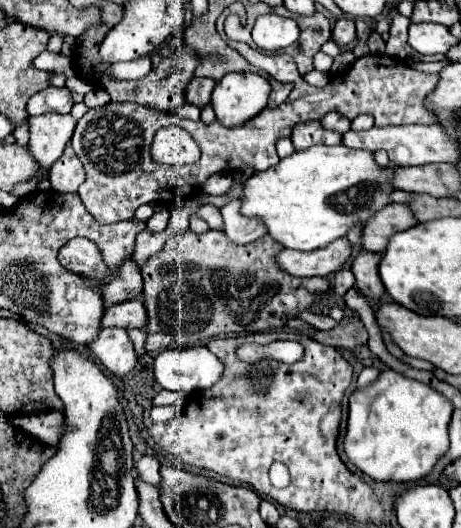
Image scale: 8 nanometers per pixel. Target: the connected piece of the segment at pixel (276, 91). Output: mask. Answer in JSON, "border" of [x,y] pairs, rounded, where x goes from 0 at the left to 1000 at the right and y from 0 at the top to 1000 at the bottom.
{"border":[[[584,155],[588,159],[588,178],[584,178],[584,205],[605,201],[610,193],[623,189],[627,174],[636,170],[636,159],[610,159],[610,155]]]}

